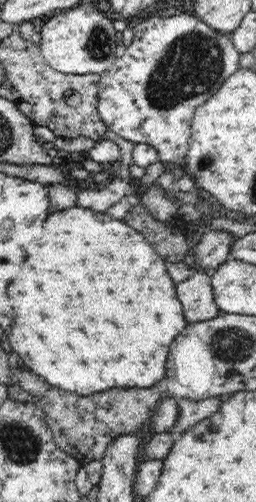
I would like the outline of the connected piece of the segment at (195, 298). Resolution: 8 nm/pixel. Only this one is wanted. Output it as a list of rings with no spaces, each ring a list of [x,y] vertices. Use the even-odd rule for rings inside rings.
[[[204,270],[194,271],[190,278],[175,283],[187,323],[210,320],[222,314],[214,300],[209,274]]]

